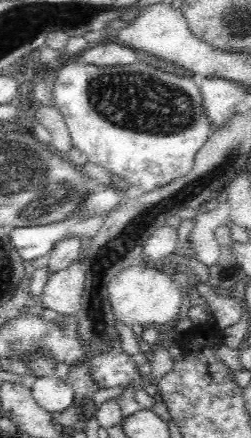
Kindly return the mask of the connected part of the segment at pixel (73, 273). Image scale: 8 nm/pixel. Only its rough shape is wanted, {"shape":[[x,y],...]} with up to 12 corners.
{"shape":[[79,261],[49,274],[42,306],[73,317],[82,306],[85,272]]}

